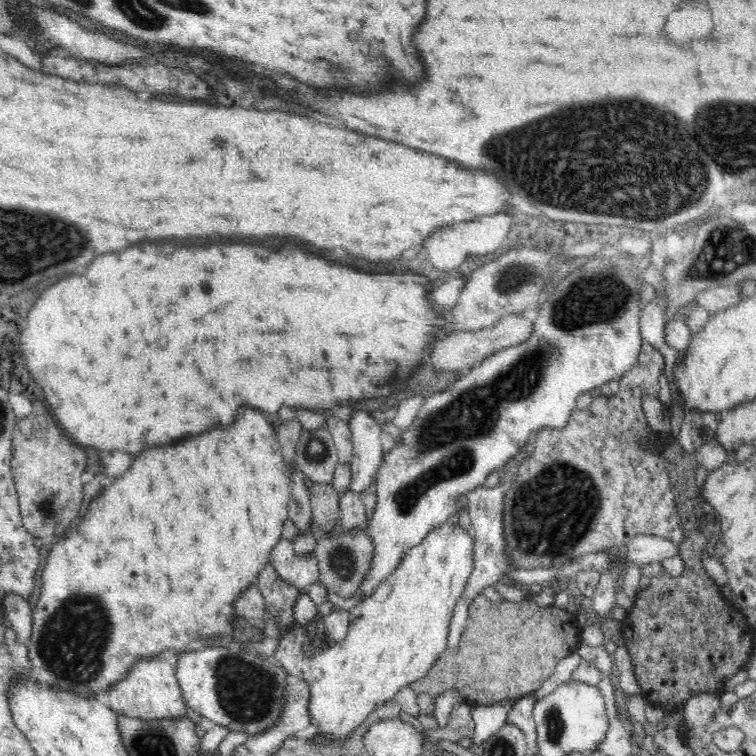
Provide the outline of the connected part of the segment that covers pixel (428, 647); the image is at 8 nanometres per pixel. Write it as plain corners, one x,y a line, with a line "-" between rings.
444,522
440,528
433,530
422,544
410,548
402,558
396,570
387,580
384,580
373,593
372,597
362,601
349,611
347,635
337,642
328,642
322,652
308,658
301,651
303,640
302,626
297,621
292,622
284,637
280,638
275,650
275,658
288,674
296,674
310,687
309,735
312,741
319,745
327,745
340,739
345,741
347,736
360,726
366,717
374,715
374,711
402,688
420,680
438,658
445,653
451,616
456,600
464,593
464,588
474,570
474,536
472,530
467,532
452,522

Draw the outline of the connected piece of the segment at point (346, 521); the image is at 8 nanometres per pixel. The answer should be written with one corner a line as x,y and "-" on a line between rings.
350,490
343,491
339,495
340,520
337,522
335,529
324,536
338,536
338,534
359,528
366,522
366,510
364,509
364,503
362,503
363,497
360,495
361,493

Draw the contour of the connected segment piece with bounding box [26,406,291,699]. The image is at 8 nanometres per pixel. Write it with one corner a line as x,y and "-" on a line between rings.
248,406
240,408
236,420
224,430
208,430
180,444
142,452
128,468
128,472
116,478
98,498
90,502
88,512
80,520
80,524
72,532
66,532
59,538
49,551
47,562
42,570
40,597
32,609
32,634
26,642
28,659
31,663
30,674
40,684
60,687
64,691
72,691
72,694
82,695
86,699
90,695
104,699
111,684
123,679
132,666
138,664
138,660
152,660
158,657
173,659
175,655
186,652
192,640
216,638
219,634
233,630
230,625
234,614
233,602
242,592
254,585
258,573
270,562
274,546
281,540
284,522
289,519
290,487
291,471
288,470
281,455
274,428
268,424
262,412

